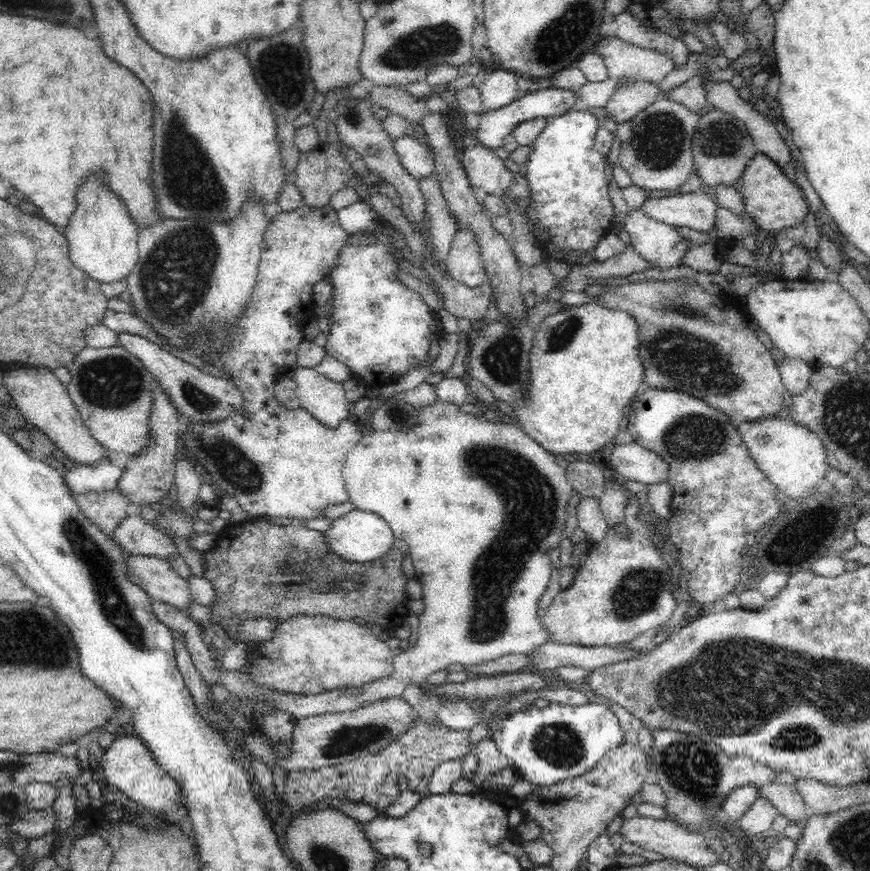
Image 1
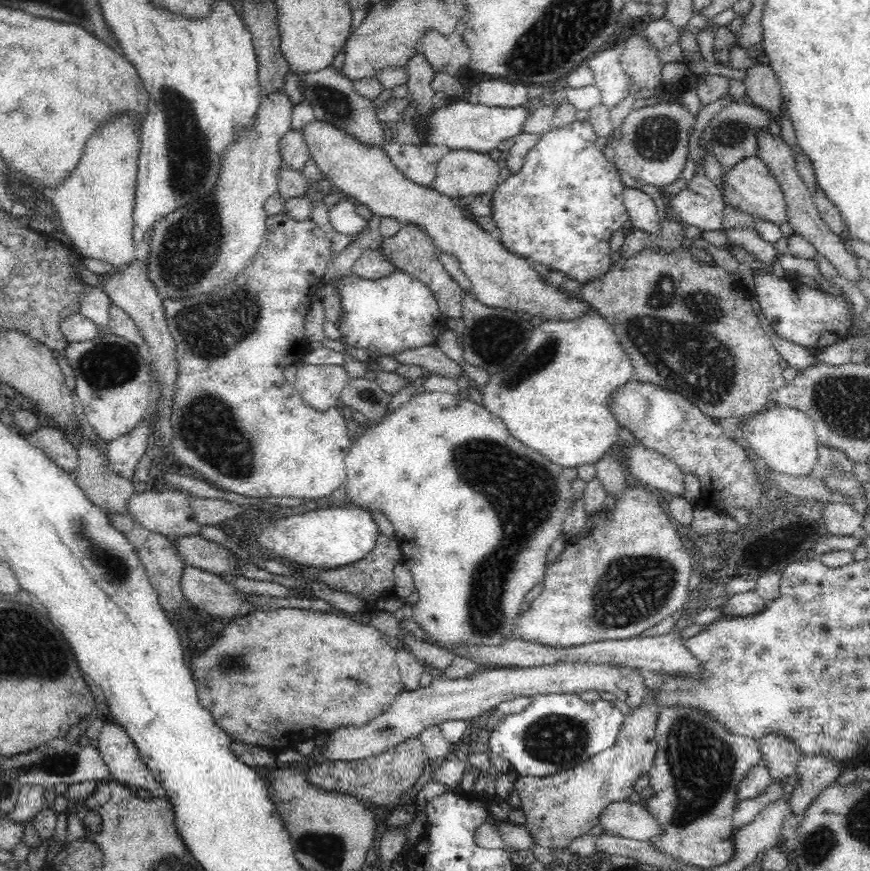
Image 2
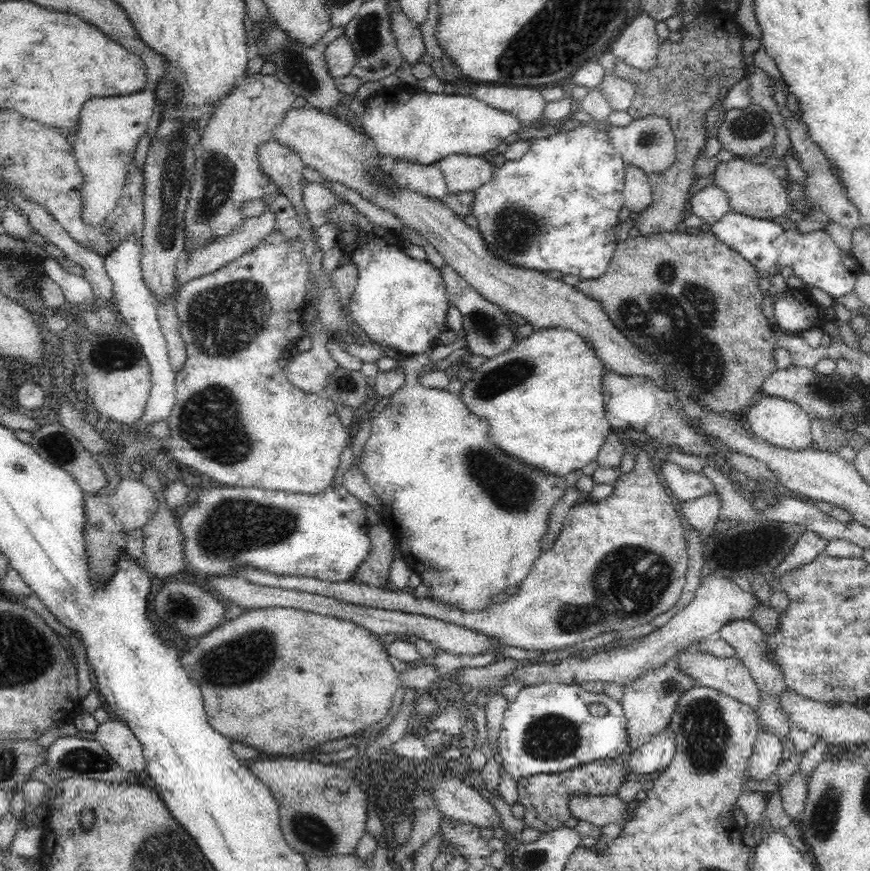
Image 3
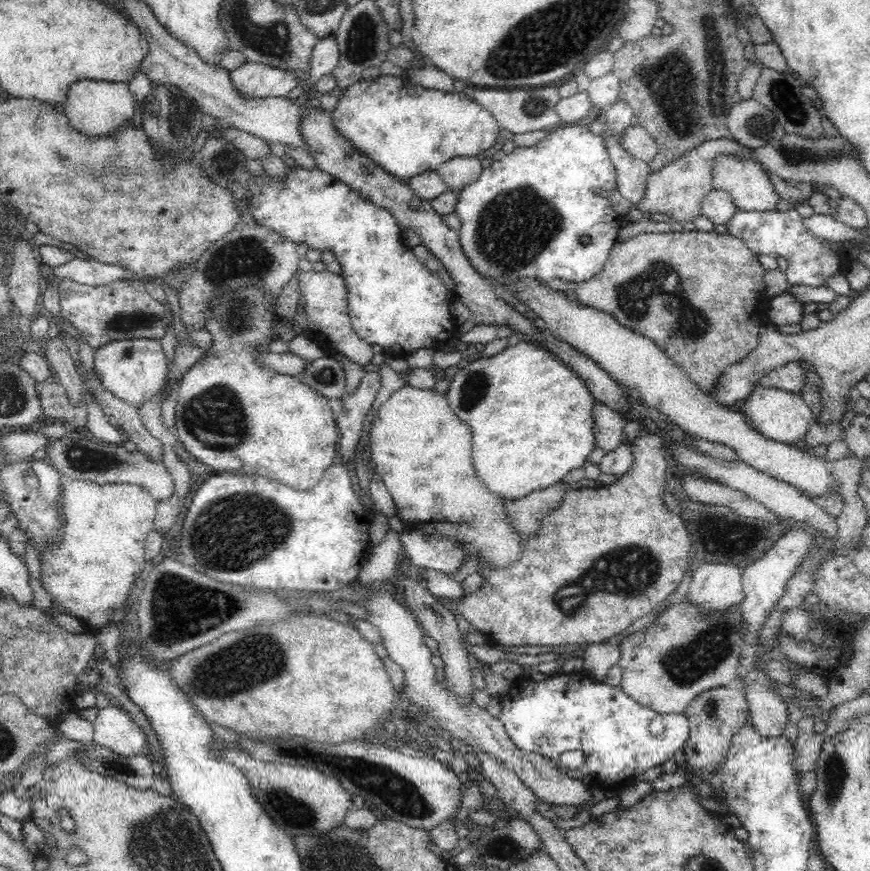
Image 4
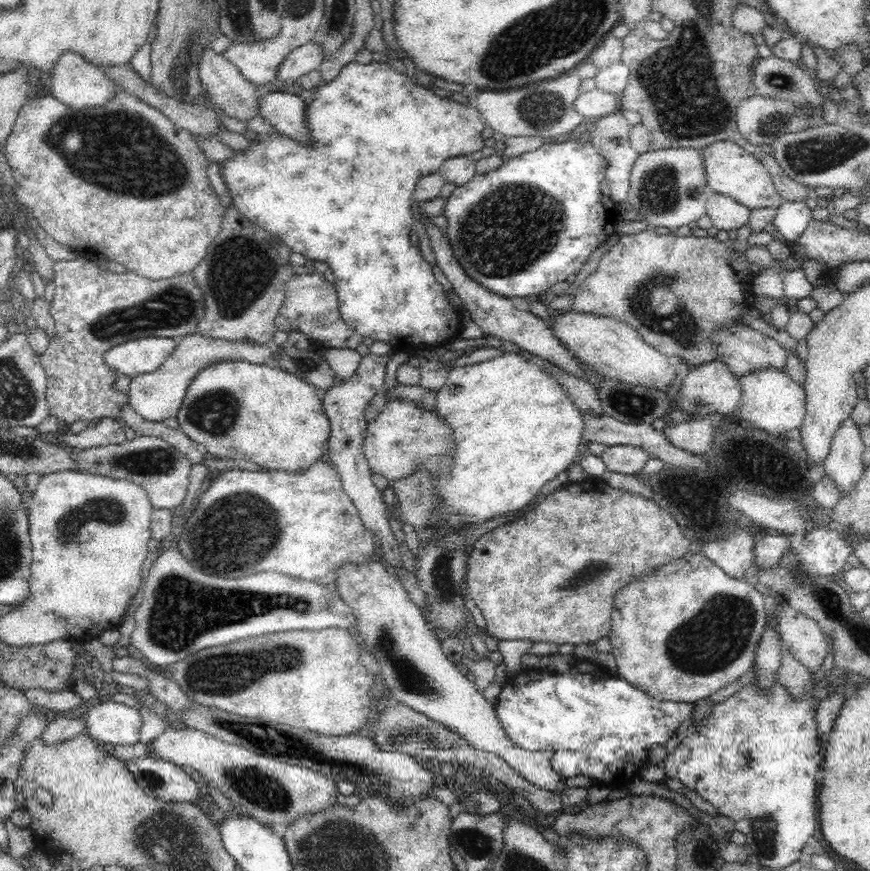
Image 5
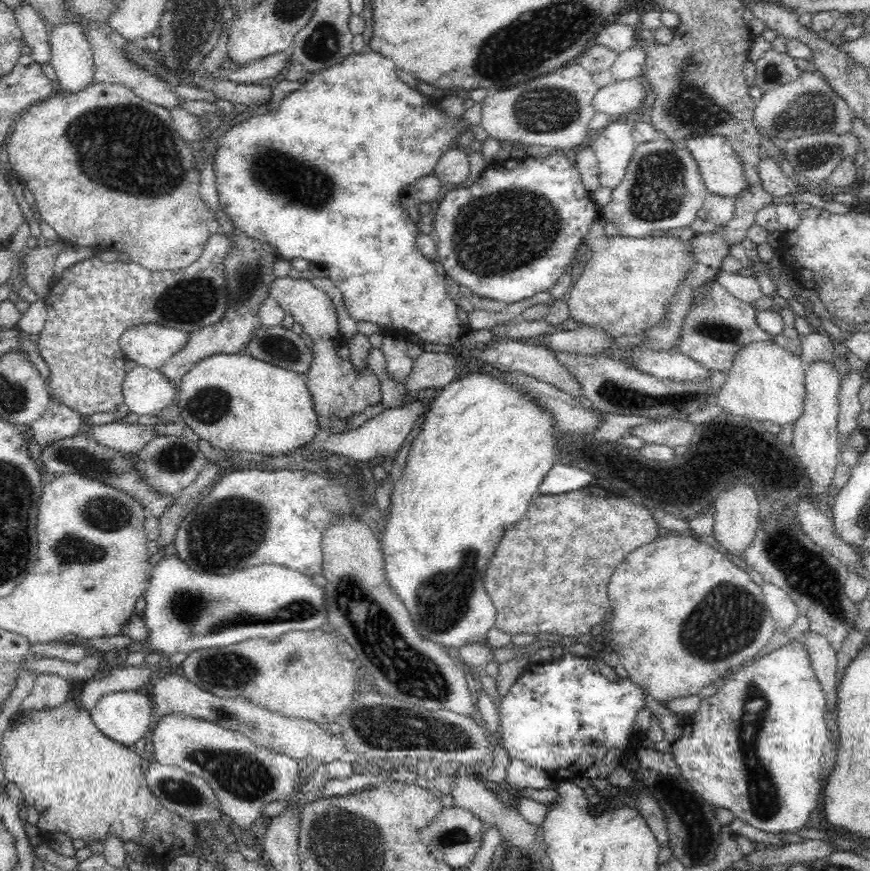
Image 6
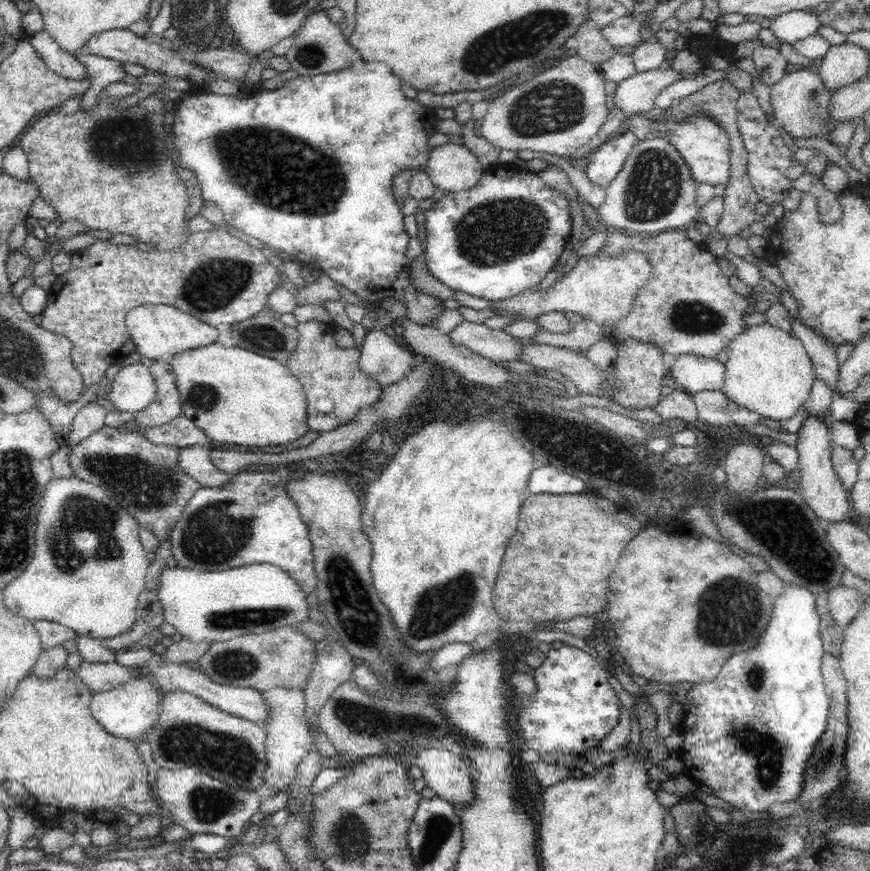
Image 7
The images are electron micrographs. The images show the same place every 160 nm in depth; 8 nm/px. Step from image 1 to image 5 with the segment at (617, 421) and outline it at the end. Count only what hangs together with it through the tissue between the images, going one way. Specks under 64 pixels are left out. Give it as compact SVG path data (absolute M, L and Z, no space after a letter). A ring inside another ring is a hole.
M508 351L482 362L454 367L437 392L436 415L454 430L456 460L450 478L431 480L443 500L441 515L432 529L470 527L500 514L509 517L527 505L548 481L577 462L586 424L584 416L566 395L559 378L544 370L532 356Z

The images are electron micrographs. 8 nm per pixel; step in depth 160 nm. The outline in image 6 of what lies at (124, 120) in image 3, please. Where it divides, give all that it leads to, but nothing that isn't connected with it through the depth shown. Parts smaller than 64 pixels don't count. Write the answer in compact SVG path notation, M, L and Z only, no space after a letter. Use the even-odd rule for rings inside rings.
M78 23L56 26L48 45L59 94L82 93L94 84L93 55Z

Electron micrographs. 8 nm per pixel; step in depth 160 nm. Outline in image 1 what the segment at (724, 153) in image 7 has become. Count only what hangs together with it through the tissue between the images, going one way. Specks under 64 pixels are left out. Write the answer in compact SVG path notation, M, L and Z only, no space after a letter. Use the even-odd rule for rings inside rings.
M758 152L749 162L737 188L738 192L744 196L746 214L756 220L763 231L777 232L780 228L796 226L808 214L809 204L801 189L765 153Z

